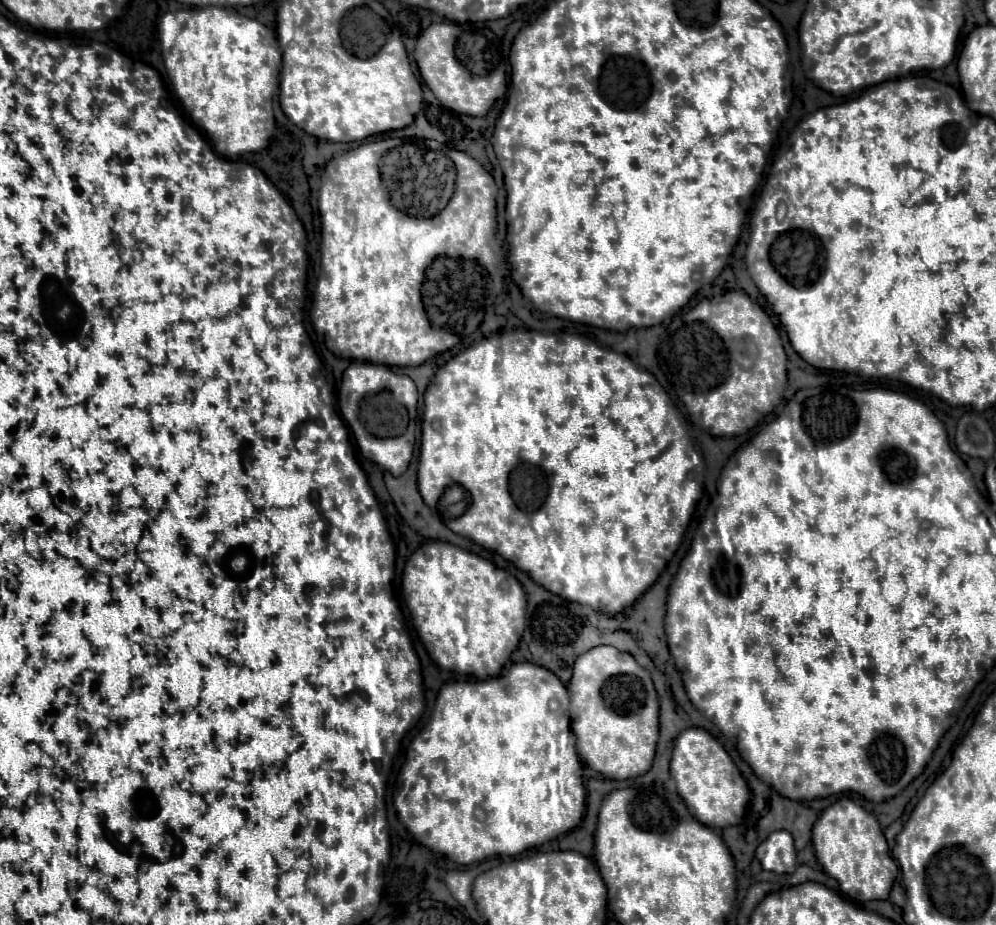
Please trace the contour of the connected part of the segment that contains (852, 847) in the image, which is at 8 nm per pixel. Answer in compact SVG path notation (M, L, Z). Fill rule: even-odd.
M841 799L827 807L813 825L813 847L821 867L837 879L839 889L857 903L887 899L897 875L897 863L889 855L887 841L875 819L851 799Z

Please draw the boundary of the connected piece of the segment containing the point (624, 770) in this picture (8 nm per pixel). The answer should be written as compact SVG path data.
M601 645L577 657L567 689L571 695L571 729L577 737L575 747L579 757L591 769L611 779L643 775L653 763L659 737L659 703L649 671L631 653Z

